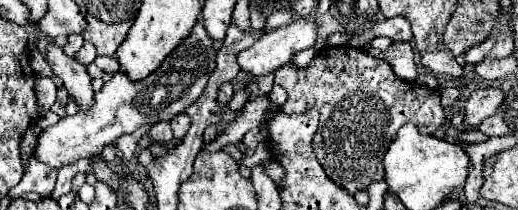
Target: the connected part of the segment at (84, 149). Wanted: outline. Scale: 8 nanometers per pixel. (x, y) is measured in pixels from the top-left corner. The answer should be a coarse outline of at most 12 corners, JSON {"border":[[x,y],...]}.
{"border":[[198,20],[142,82],[116,72],[88,112],[38,136],[60,168],[184,112],[216,64]]}

